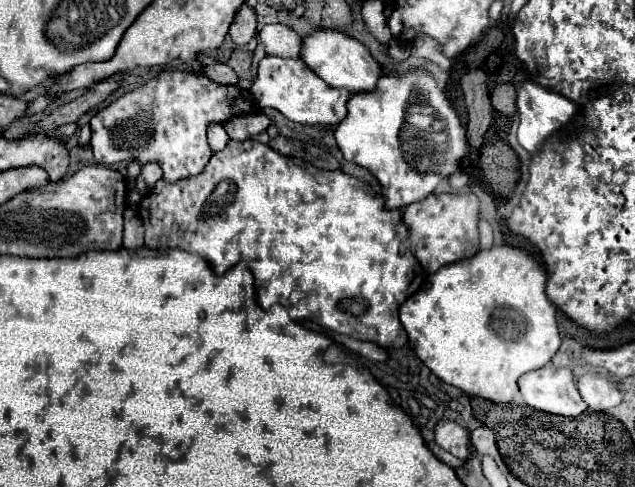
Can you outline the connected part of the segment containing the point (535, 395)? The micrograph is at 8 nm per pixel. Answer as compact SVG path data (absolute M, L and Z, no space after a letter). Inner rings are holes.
M546 365L538 371L530 371L518 381L524 403L562 417L578 417L586 411L586 403L582 401L574 377L570 369L558 369Z

